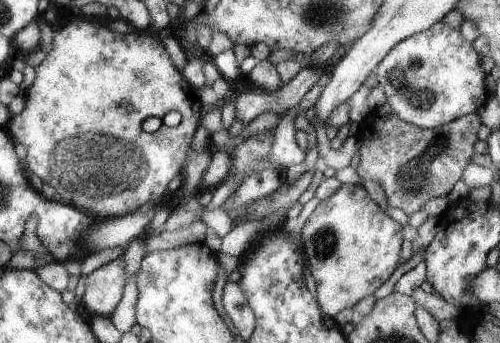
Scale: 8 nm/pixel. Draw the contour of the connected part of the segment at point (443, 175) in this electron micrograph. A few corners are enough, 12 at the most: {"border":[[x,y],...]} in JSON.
{"border":[[387,104],[359,124],[365,180],[408,216],[473,159],[473,113],[423,130]]}

